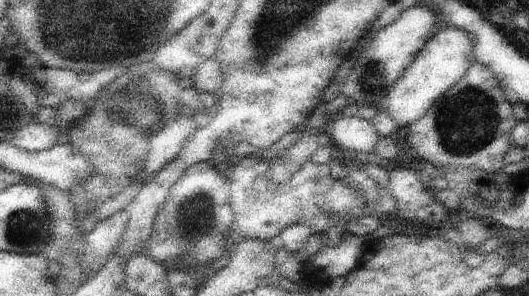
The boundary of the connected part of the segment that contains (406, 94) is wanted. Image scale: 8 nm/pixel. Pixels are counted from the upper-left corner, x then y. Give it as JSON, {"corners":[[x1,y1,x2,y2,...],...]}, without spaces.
{"corners":[[454,25,440,27,432,36,432,40,428,40,428,44,420,50,416,60,388,91,383,103,400,130,406,130,411,124,424,118,432,104,464,78,464,74,475,61,473,53,475,44,468,34,466,30,460,30]]}

